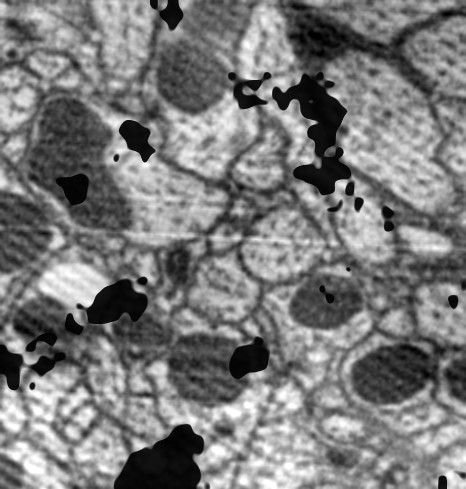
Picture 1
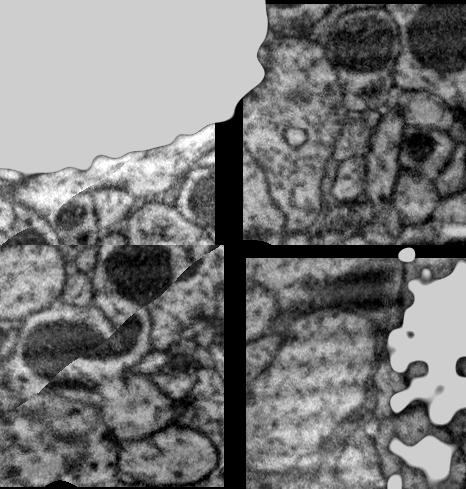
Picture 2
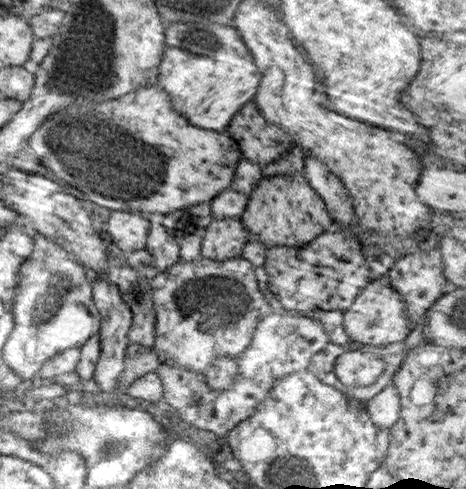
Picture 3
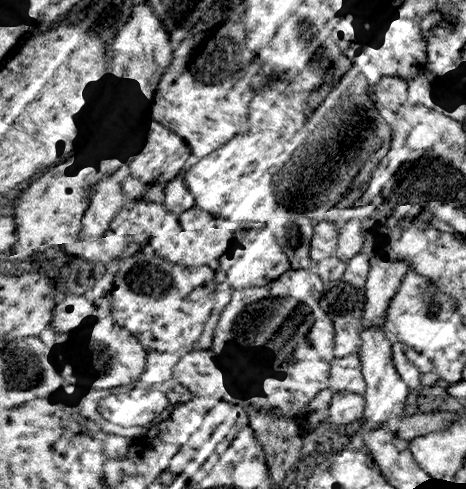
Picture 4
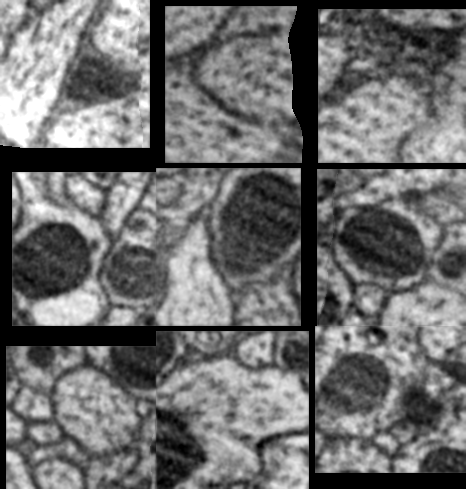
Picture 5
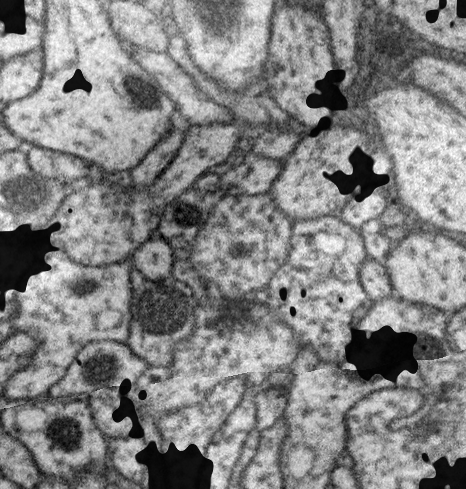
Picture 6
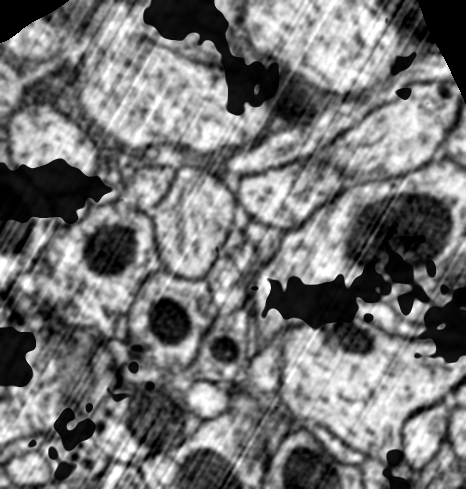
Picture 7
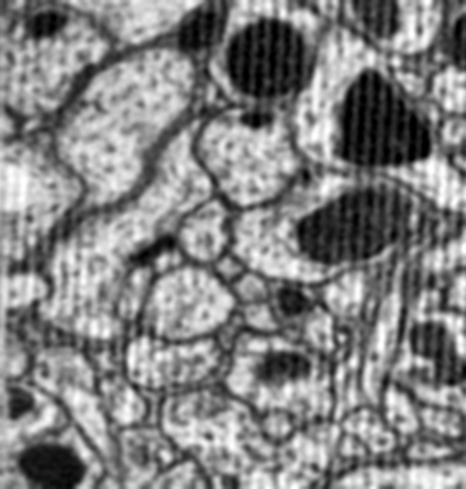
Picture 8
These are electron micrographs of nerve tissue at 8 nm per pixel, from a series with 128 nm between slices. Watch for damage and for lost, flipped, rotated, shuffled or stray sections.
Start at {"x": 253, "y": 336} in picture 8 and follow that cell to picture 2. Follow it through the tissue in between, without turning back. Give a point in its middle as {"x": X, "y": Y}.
{"x": 301, "y": 89}

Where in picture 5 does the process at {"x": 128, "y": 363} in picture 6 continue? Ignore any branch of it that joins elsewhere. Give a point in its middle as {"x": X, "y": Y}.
{"x": 88, "y": 197}

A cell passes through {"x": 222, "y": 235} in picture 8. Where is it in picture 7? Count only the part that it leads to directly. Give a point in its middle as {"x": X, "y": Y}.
{"x": 285, "y": 199}

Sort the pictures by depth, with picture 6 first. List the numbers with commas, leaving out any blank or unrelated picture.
6, 7, 2, 5, 1, 4, 3, 8

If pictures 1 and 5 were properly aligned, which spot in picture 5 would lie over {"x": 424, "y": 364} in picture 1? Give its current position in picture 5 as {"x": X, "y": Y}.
{"x": 417, "y": 257}

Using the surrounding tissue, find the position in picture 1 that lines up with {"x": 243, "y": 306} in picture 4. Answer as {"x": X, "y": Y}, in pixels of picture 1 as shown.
{"x": 240, "y": 337}

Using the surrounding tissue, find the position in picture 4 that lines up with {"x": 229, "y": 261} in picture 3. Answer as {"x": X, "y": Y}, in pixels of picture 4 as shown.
{"x": 247, "y": 285}

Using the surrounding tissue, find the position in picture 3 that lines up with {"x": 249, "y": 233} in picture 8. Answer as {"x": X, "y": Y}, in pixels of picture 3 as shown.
{"x": 230, "y": 160}

